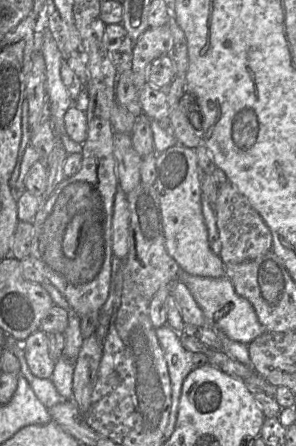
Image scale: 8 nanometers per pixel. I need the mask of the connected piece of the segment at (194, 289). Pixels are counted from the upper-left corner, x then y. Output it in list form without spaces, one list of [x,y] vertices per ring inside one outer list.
[[[180,271],[177,279],[182,281],[190,290],[206,318],[207,325],[212,326],[219,333],[247,345],[266,332],[259,322],[252,304],[236,293],[233,284],[227,277],[202,277]]]

